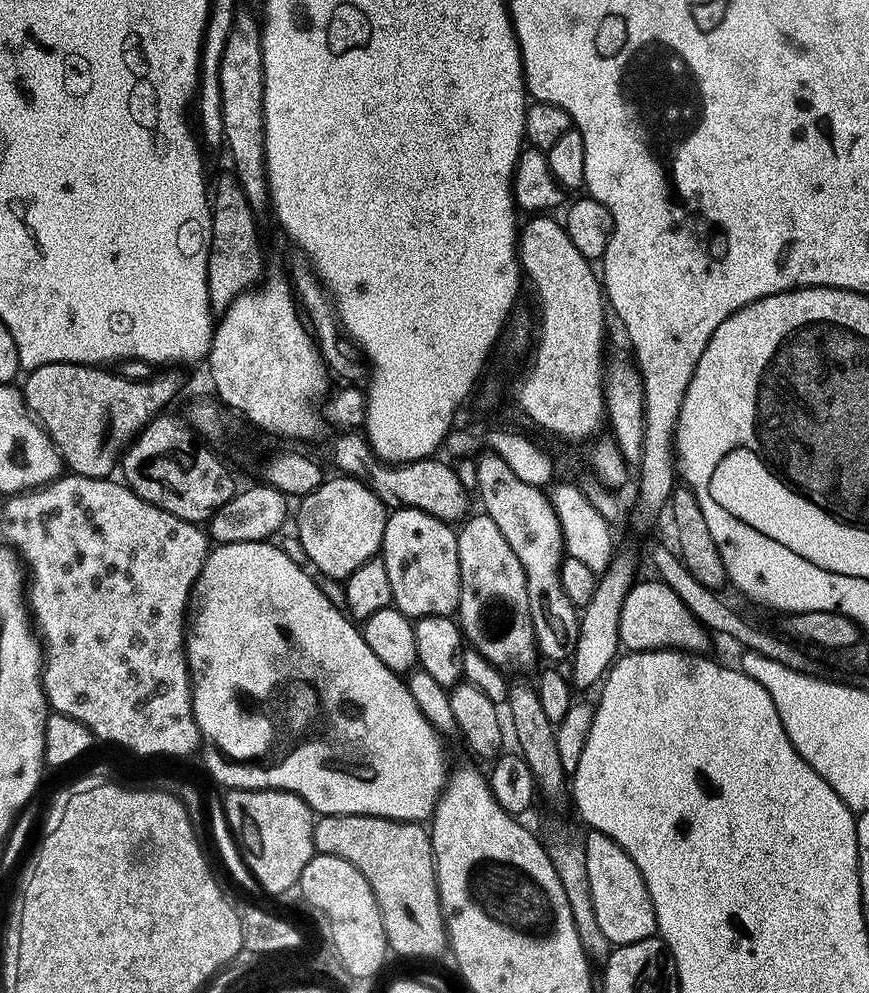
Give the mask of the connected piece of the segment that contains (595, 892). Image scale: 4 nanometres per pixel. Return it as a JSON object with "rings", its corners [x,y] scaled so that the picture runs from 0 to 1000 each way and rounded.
{"rings":[[[685,836],[671,843],[674,858],[674,875],[679,886],[679,899],[685,923],[704,953],[734,949],[745,943],[756,942],[755,917],[746,899],[743,888],[734,872],[711,848]]]}

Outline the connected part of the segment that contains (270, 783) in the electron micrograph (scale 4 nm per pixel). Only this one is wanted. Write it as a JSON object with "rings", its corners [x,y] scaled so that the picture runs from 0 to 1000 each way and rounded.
{"rings":[[[289,544],[245,551],[224,584],[226,621],[219,624],[214,658],[226,728],[229,736],[239,740],[253,756],[242,758],[235,765],[241,779],[251,789],[259,790],[257,793],[262,796],[292,794],[337,798],[353,808],[360,819],[368,822],[443,822],[450,826],[491,827],[502,815],[502,807],[518,780],[516,765],[511,762],[511,749],[506,746],[507,738],[481,715],[468,688],[435,663],[432,652],[421,644],[420,637],[414,637],[410,633],[413,631],[392,613],[391,617],[382,609],[381,602],[359,585],[360,577],[349,576],[320,549],[313,547],[318,546]]]}

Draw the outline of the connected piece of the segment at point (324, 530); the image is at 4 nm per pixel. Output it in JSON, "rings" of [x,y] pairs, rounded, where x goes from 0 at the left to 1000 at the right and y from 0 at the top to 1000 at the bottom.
{"rings":[[[397,477],[384,479],[387,480],[383,483],[374,482],[360,495],[344,501],[345,513],[342,516],[339,513],[338,524],[341,520],[341,540],[345,543],[346,554],[354,559],[356,566],[360,568],[358,571],[365,577],[368,575],[373,580],[383,580],[388,586],[395,586],[403,578],[407,578],[407,574],[425,567],[432,561],[428,560],[432,556],[434,559],[438,555],[449,516],[441,505],[433,499],[432,493],[418,482]]]}

